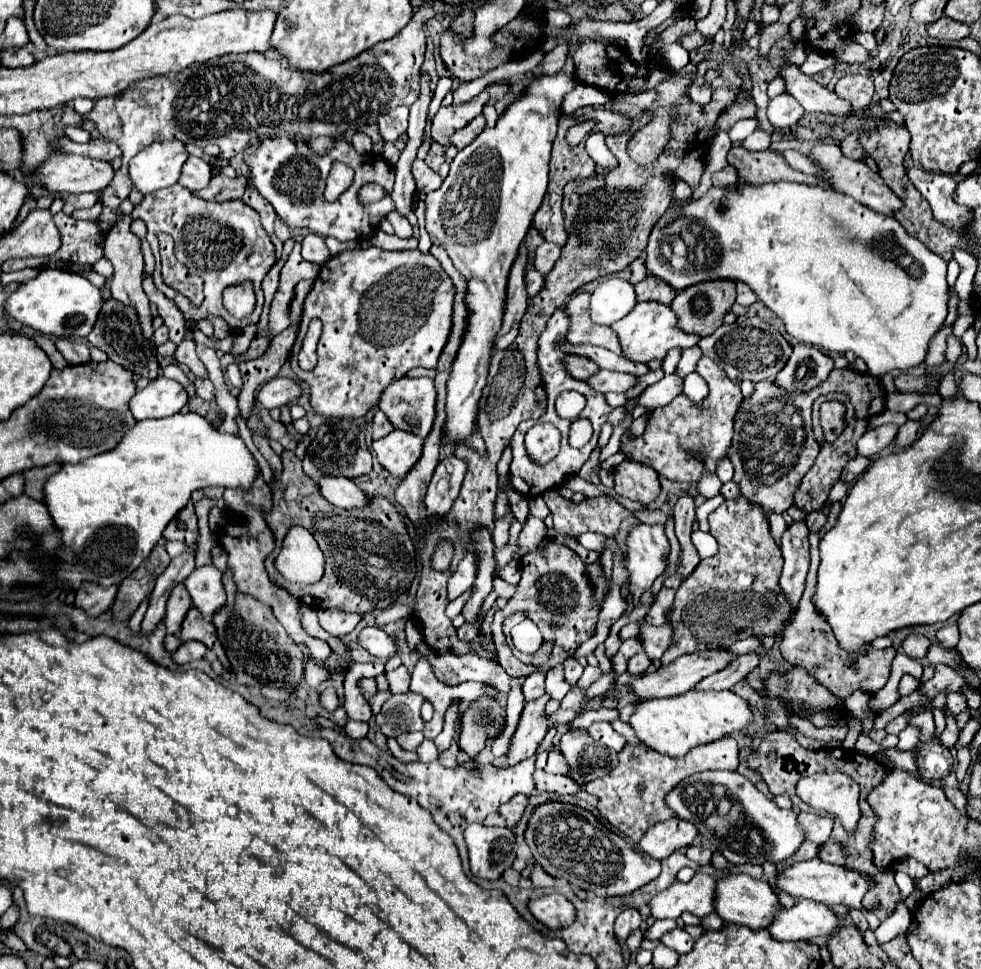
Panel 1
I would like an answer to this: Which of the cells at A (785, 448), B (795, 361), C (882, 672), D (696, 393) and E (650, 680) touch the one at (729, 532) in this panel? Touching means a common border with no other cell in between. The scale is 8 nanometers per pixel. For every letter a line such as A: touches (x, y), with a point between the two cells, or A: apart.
A: touches (755, 502)
B: apart
C: touches (790, 622)
D: apart
E: touches (693, 652)

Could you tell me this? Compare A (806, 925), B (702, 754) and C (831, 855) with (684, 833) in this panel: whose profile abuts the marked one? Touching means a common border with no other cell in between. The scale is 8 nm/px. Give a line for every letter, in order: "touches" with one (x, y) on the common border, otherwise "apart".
A: apart
B: touches (654, 825)
C: apart

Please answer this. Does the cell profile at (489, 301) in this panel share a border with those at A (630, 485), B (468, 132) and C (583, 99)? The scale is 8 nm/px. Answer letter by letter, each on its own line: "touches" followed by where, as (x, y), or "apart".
A: apart
B: touches (472, 140)
C: touches (564, 98)

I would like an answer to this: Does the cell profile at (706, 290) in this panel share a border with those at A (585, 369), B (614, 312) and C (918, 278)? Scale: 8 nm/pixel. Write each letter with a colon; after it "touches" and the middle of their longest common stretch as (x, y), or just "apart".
A: apart
B: apart
C: touches (707, 279)

